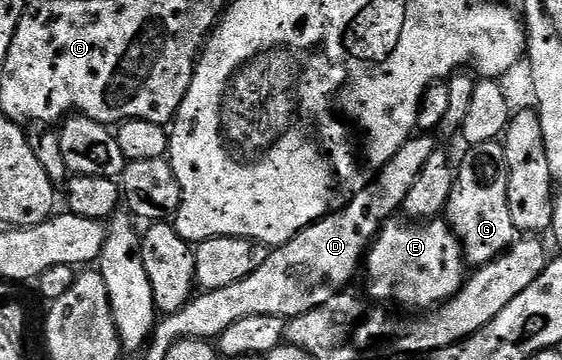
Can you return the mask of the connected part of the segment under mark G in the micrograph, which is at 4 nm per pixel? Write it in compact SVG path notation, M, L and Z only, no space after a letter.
M501 142L476 143L465 148L466 156L456 167L452 197L448 197L444 218L462 243L462 253L471 268L483 267L516 241L512 213L508 213L508 157Z

